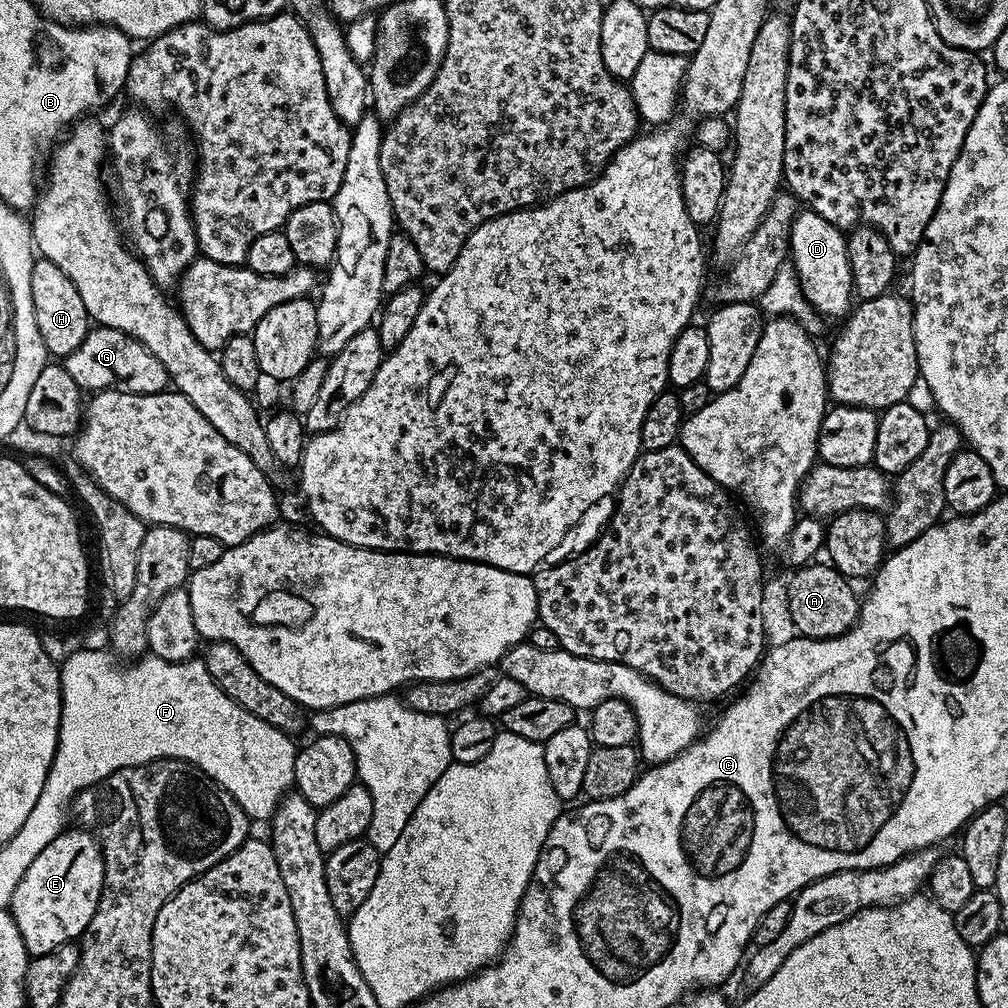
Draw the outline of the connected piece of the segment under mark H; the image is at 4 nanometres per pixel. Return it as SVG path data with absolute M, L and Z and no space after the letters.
M40 258L32 266L30 294L34 298L34 318L38 322L42 342L46 342L49 357L63 358L78 350L88 333L90 317L82 302L82 294L78 294L74 282L62 274L55 262Z

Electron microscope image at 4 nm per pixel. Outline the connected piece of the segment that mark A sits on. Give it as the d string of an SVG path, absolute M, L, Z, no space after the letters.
M813 562L806 564L802 568L797 568L791 573L788 580L788 616L792 619L792 624L797 628L800 636L809 636L812 640L829 640L835 636L846 634L854 625L856 619L860 617L861 597L856 597L856 592L851 588L849 577L841 574L837 568L833 568L831 563Z

